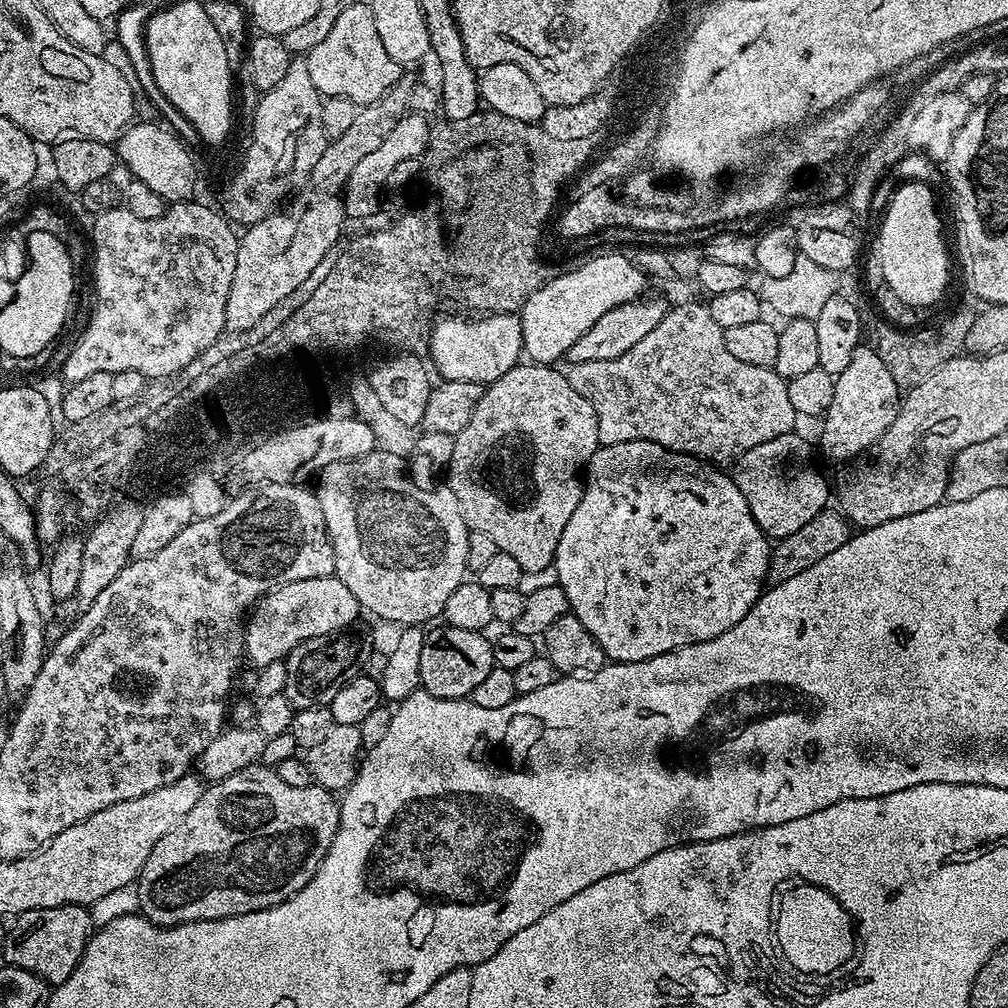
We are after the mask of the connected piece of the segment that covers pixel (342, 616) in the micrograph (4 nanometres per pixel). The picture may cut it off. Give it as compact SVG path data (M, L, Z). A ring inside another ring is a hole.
M335 575L315 576L305 580L295 580L283 584L261 596L251 609L246 620L244 646L249 661L263 666L275 660L283 660L288 653L310 638L322 634L345 631L356 619L362 616L358 598L346 590L346 586Z

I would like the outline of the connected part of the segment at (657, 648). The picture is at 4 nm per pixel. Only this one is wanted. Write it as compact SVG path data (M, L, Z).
M639 440L605 444L596 449L588 461L578 506L574 514L570 514L570 522L566 522L566 530L562 530L562 538L558 538L554 563L558 570L558 584L566 594L571 615L576 616L578 622L582 622L586 630L590 630L590 634L594 634L594 642L602 646L604 655L609 661L629 664L658 658L658 654L666 654L682 646L718 638L718 634L726 634L730 626L742 622L742 618L746 618L760 593L765 591L769 551L769 537L764 535L758 522L754 522L754 514L750 514L750 506L746 506L746 498L742 498L742 490L738 490L738 486L727 471L724 472L707 460L699 460L696 456L671 452L654 442Z

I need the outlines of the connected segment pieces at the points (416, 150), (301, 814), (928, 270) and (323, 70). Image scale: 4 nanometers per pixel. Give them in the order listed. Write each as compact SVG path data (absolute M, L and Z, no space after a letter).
M407 114L401 118L394 130L382 141L378 150L371 151L350 174L350 182L344 189L344 214L349 221L368 221L371 216L381 211L380 191L388 188L388 179L398 167L398 162L415 161L423 157L428 140L432 136L432 128L428 124L429 117L424 114Z
M263 762L246 766L226 778L209 783L204 789L202 798L198 798L198 802L190 810L190 814L186 814L186 818L182 818L182 822L178 822L178 826L174 826L170 834L162 834L162 838L158 838L158 846L150 850L150 858L146 858L146 866L142 866L135 883L140 903L139 915L150 922L161 924L163 928L173 928L176 924L230 918L234 914L250 914L259 908L272 908L275 904L280 904L284 900L289 900L294 894L298 894L298 890L302 890L302 886L306 886L310 878L314 878L339 828L340 800L333 793L314 783L310 786L290 786L287 782L282 782L282 778L278 778L275 767Z
M904 184L892 196L892 201L888 204L888 209L884 212L884 221L878 226L878 233L884 238L880 244L880 260L885 265L886 280L885 284L890 286L890 290L894 290L894 294L898 294L898 298L902 298L902 302L910 302L910 306L918 306L919 308L931 309L932 304L936 304L944 296L944 291L948 288L948 252L950 256L950 248L944 245L944 232L940 229L940 216L936 213L936 200L932 197L932 192L924 184Z
M357 2L350 10L345 10L338 22L334 22L330 34L326 34L314 50L307 52L306 59L310 79L321 97L350 98L357 106L375 103L399 82L402 75L402 65L386 54L382 38L378 38L378 29L374 27L372 9L364 2Z

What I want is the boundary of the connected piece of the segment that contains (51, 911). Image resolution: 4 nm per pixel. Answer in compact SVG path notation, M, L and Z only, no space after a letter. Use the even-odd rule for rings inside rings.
M82 904L26 910L15 917L11 924L12 929L4 940L3 963L14 968L30 970L50 986L66 982L66 978L74 974L94 931L89 909Z

